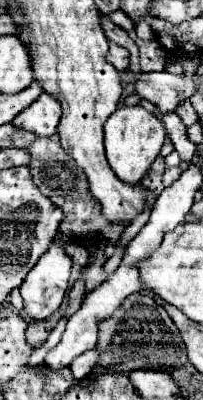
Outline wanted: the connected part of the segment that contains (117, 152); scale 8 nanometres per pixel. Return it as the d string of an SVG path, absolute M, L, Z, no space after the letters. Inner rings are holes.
M127 104L119 106L105 122L105 150L107 150L109 166L121 180L125 180L129 184L141 182L141 178L147 174L149 166L157 158L157 154L163 146L163 140L165 140L163 122L139 104L137 106L127 106Z

